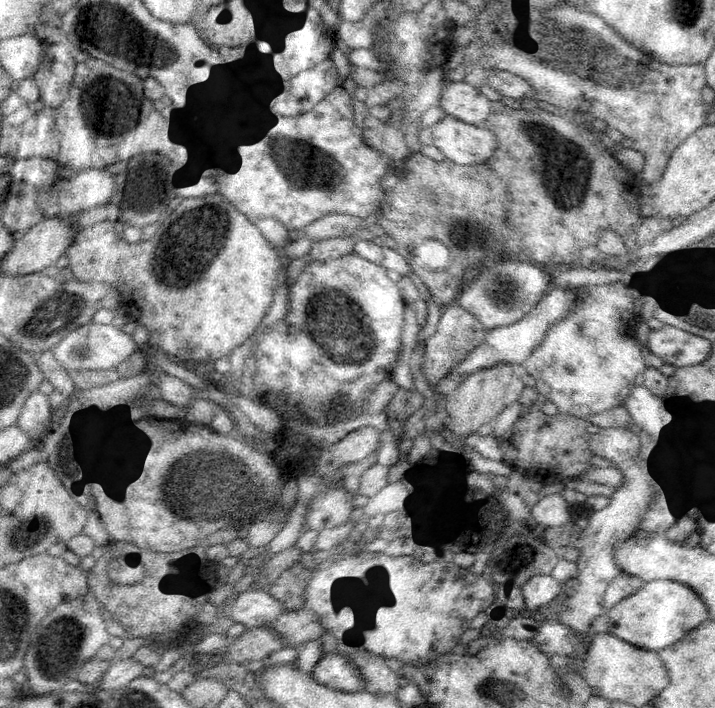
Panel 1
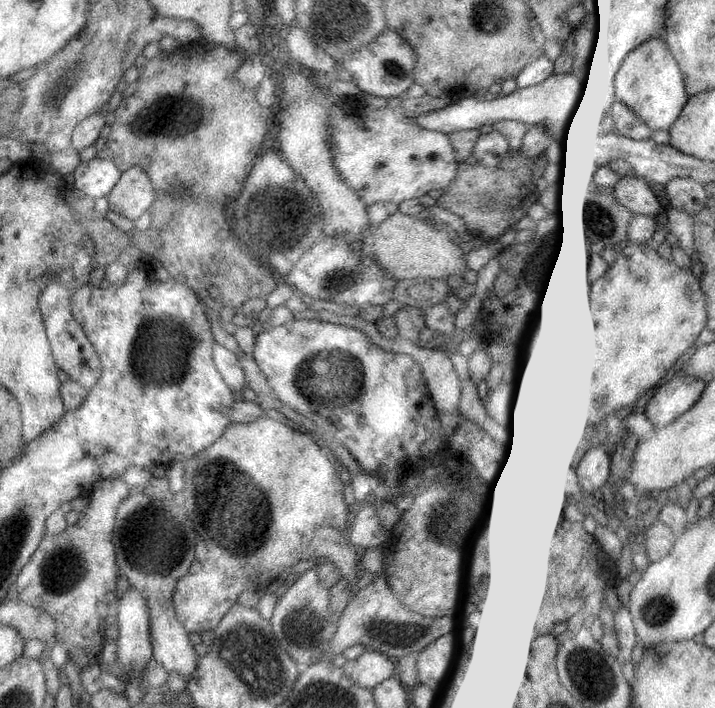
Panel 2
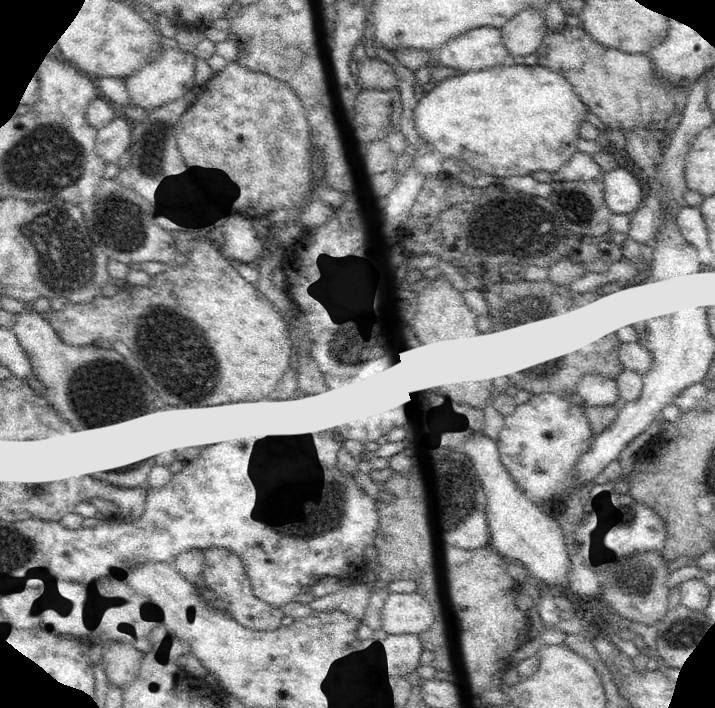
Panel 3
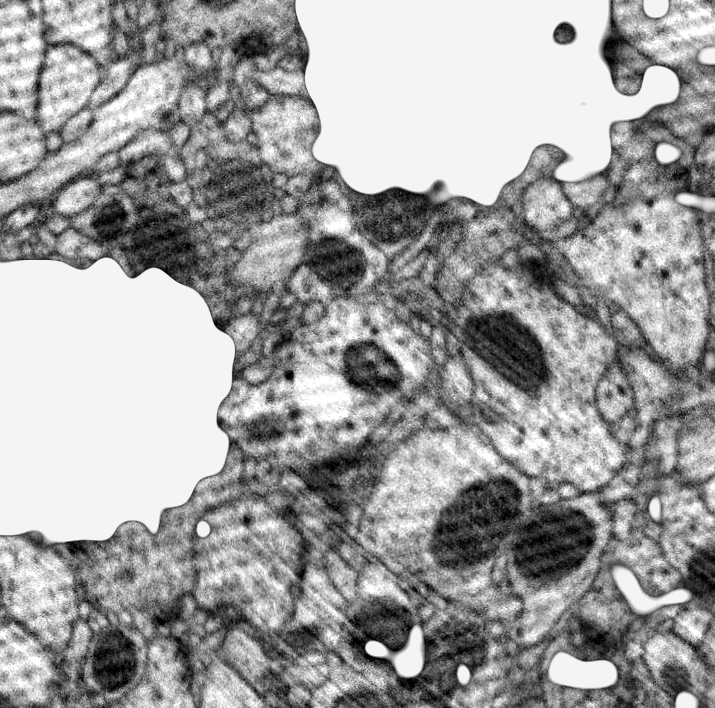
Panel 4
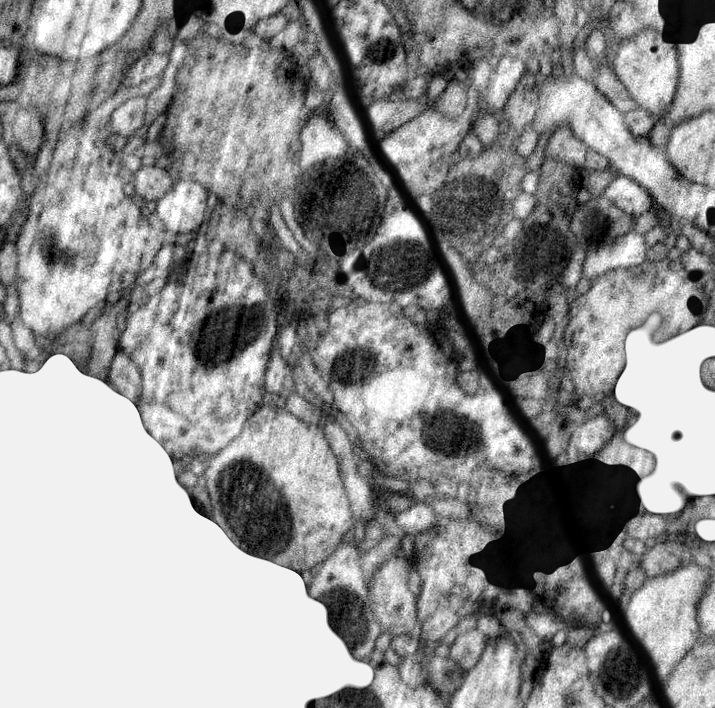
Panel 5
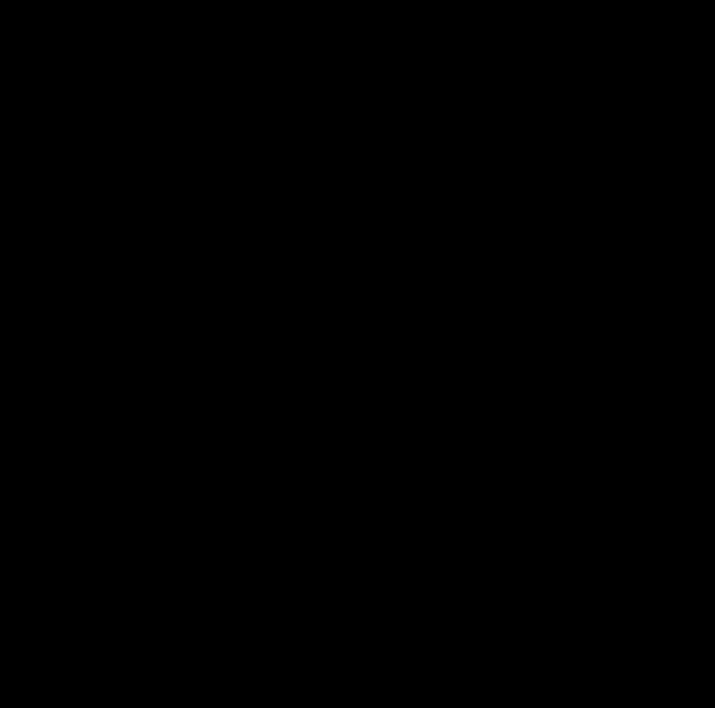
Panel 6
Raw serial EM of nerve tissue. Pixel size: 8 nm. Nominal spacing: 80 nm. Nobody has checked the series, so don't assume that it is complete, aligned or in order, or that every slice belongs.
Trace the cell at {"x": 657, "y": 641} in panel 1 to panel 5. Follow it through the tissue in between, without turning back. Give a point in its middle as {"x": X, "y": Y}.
{"x": 647, "y": 64}

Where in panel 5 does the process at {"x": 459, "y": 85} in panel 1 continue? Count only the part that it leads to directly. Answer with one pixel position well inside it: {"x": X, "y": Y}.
{"x": 153, "y": 184}

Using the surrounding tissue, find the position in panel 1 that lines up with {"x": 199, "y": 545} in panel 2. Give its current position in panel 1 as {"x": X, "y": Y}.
{"x": 150, "y": 234}

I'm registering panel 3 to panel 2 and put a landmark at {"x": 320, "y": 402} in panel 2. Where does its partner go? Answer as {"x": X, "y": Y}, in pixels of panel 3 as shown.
{"x": 331, "y": 343}

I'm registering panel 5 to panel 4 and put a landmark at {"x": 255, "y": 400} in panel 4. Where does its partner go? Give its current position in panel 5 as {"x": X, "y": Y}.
{"x": 461, "y": 409}

